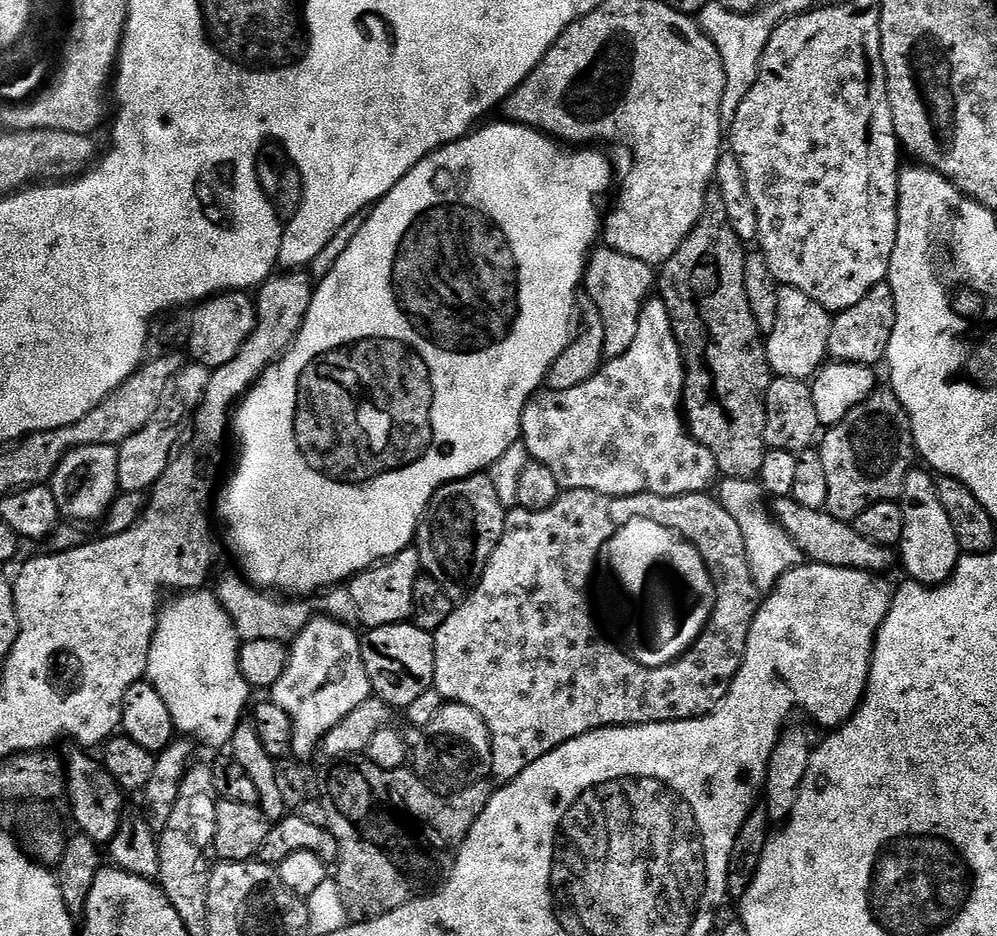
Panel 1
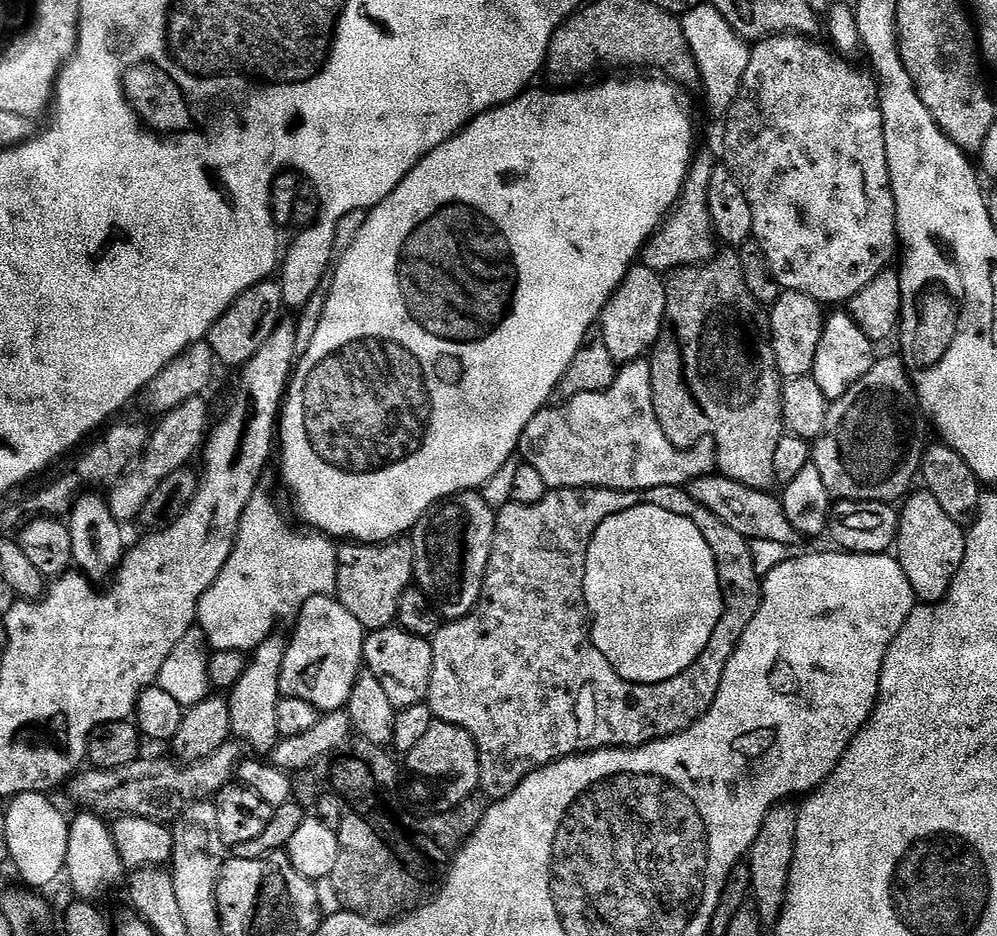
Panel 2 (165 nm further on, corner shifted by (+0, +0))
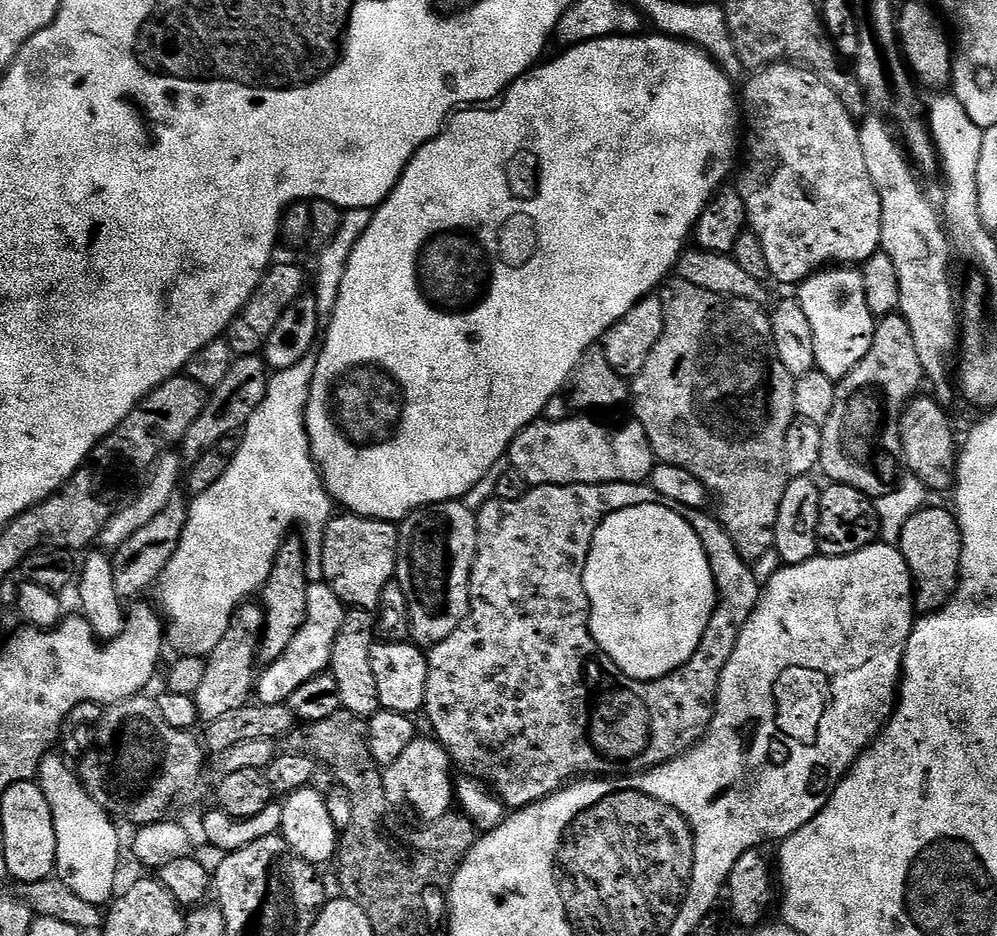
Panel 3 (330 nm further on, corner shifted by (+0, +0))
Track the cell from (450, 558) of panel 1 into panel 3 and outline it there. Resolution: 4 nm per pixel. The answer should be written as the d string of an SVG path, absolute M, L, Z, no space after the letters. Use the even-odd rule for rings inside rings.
M444 500L441 504L429 504L427 508L411 512L404 517L399 530L400 553L394 579L402 586L402 594L406 594L412 627L411 643L430 650L438 642L446 642L446 638L450 638L450 634L454 634L454 630L458 630L458 626L468 616L470 578L478 550L476 513L471 512L460 500Z

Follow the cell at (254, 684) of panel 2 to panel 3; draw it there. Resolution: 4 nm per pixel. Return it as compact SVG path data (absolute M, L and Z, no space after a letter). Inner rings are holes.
M289 535L282 542L278 554L272 563L272 569L268 575L268 581L262 589L262 607L264 609L264 633L260 639L259 659L265 665L274 663L286 649L290 642L294 642L294 634L302 630L306 622L306 594L309 586L308 579L308 555L304 553L304 541L299 535Z

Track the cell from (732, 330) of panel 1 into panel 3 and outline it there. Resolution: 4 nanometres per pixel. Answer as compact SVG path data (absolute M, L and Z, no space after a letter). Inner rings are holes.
M672 278L663 285L662 291L659 293L660 301L664 303L664 333L662 338L658 338L658 346L654 346L654 350L650 350L650 358L646 358L646 366L635 376L630 384L630 405L636 411L634 416L635 423L642 426L642 430L646 430L646 438L650 438L650 446L653 454L656 455L657 461L670 466L678 466L682 470L686 470L686 474L694 474L694 478L698 478L698 482L702 482L702 486L708 489L709 493L715 494L714 500L720 505L717 506L715 515L720 521L720 525L726 530L726 534L734 542L734 546L739 550L741 556L749 562L753 562L762 555L766 554L774 548L776 543L776 523L778 522L778 510L782 506L782 494L786 494L786 486L790 479L786 470L786 430L790 430L793 420L797 419L796 407L794 406L794 386L796 381L790 374L790 370L786 370L786 366L782 366L782 358L778 358L778 350L774 346L774 334L772 333L772 321L767 311L763 312L763 307L754 305L749 300L734 300L725 298L718 294L710 294L710 290L702 290L702 286L694 286L694 282L686 282L679 278Z

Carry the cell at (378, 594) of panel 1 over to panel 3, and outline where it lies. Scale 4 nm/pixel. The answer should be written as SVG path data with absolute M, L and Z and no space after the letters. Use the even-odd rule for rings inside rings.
M355 514L333 515L326 526L322 542L323 583L338 594L349 609L379 609L382 590L396 575L400 553L400 530L393 521L372 520L369 516Z

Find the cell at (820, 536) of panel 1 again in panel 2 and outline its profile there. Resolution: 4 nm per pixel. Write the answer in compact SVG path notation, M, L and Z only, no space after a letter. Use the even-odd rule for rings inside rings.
M713 474L703 476L691 481L686 488L687 495L692 497L693 502L702 506L714 518L718 518L730 530L742 534L742 538L749 542L761 540L768 543L782 543L787 546L794 545L798 540L798 534L794 526L790 526L790 518L784 513L784 501L779 495L772 496L771 491L763 492L742 486L742 482L734 482L730 478Z

